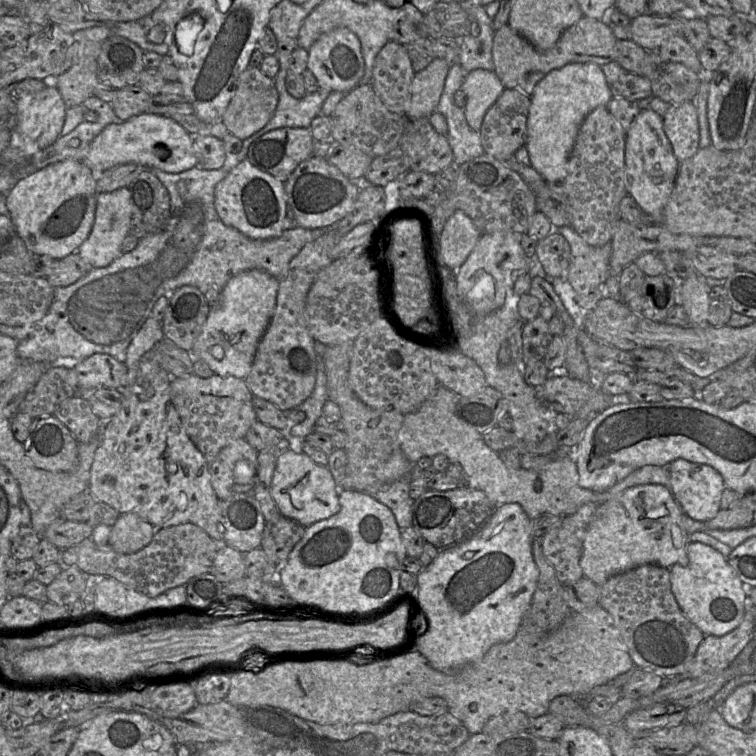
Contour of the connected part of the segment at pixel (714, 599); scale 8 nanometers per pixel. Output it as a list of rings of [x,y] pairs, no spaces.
[[[689,543],[687,548],[688,565],[674,564],[670,569],[671,590],[683,613],[704,635],[723,636],[734,630],[743,620],[747,609],[747,588],[728,564],[727,558],[706,544]]]

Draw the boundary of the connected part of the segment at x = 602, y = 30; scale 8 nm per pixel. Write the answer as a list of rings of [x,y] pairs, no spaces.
[[[583,16],[563,32],[557,43],[547,51],[537,50],[508,24],[495,31],[492,47],[494,72],[507,89],[519,89],[531,96],[536,85],[552,70],[570,63],[595,63],[603,66],[614,61],[617,43],[612,28],[602,20]]]

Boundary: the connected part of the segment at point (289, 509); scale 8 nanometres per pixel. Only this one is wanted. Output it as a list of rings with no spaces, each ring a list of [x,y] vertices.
[[[290,449],[284,451],[277,459],[271,495],[281,515],[305,528],[335,515],[340,510],[339,489],[329,469],[317,464],[306,454]]]

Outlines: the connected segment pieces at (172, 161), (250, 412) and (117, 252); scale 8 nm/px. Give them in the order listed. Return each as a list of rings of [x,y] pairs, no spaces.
[[[143,113],[121,123],[106,126],[90,143],[82,162],[96,174],[123,164],[180,173],[197,167],[199,159],[195,152],[194,136],[182,125],[169,116]]]
[[[195,374],[172,378],[171,398],[191,441],[211,463],[220,450],[231,441],[245,438],[248,429],[257,421],[253,395],[245,380],[214,374],[202,378]]]
[[[121,187],[107,193],[98,193],[95,219],[91,232],[76,253],[92,268],[102,268],[111,264],[122,254],[124,239],[130,235],[132,214],[133,200],[129,187]]]

